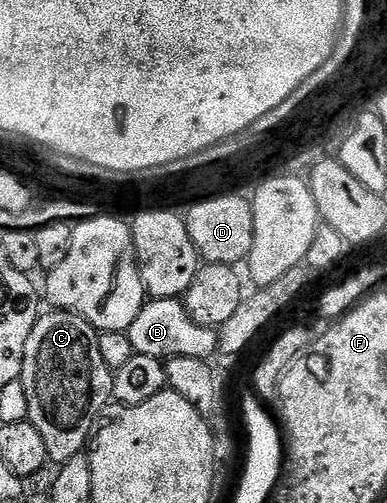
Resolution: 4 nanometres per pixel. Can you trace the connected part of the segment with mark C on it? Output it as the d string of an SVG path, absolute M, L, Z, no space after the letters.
M68 310L38 317L23 356L19 381L27 388L28 421L43 436L49 462L62 464L86 449L93 430L97 404L97 370L103 366L98 335L87 320Z

